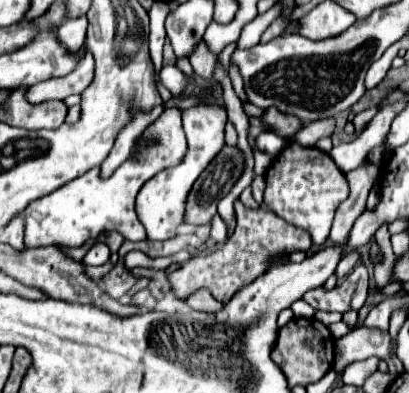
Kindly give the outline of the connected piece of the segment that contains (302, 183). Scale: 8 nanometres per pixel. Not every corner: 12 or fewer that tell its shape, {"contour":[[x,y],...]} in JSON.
{"contour":[[268,109],[288,139],[266,171],[266,207],[322,247],[346,177],[290,141],[300,119]]}

